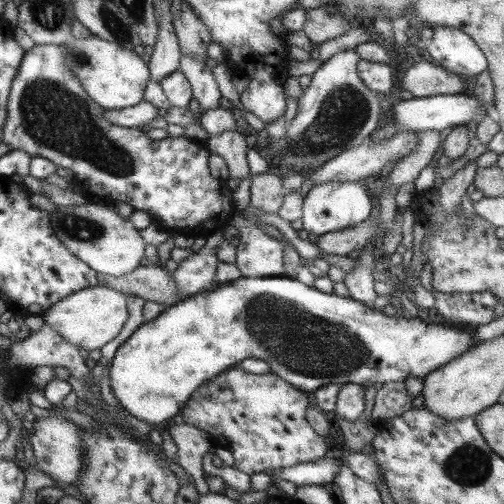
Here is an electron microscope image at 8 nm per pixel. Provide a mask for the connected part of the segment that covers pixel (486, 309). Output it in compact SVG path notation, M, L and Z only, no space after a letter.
M429 288L434 298L434 308L451 322L463 324L487 324L495 318L494 308L497 298L487 292L461 292L459 294L445 294Z

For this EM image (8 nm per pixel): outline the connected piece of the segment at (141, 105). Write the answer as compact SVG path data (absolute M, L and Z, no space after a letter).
M139 102L134 106L105 111L102 114L103 120L109 122L111 125L123 128L141 128L143 126L150 126L157 124L157 109L155 109L149 102Z

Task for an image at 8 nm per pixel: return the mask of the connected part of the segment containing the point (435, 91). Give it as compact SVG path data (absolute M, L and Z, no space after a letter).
M419 61L414 63L410 68L403 72L401 78L401 87L403 91L410 92L411 97L426 98L436 95L462 95L461 91L465 88L466 83L462 82L458 74L445 71L435 62Z

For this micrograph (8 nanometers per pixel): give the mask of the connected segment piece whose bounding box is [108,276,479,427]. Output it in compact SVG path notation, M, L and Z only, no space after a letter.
M239 277L221 283L217 289L205 288L164 307L153 320L137 326L113 356L108 369L109 386L129 415L159 427L164 420L178 414L189 395L205 381L248 357L268 363L271 373L310 395L316 388L333 382L339 385L351 382L365 389L387 382L404 382L407 376L422 379L431 370L462 356L477 343L479 341L463 330L423 321L417 316L389 317L371 305L334 293L319 292L294 278Z

